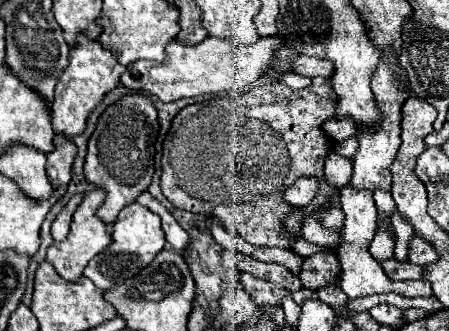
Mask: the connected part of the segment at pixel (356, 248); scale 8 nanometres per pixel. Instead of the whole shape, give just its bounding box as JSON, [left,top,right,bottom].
[294,182,432,298]

